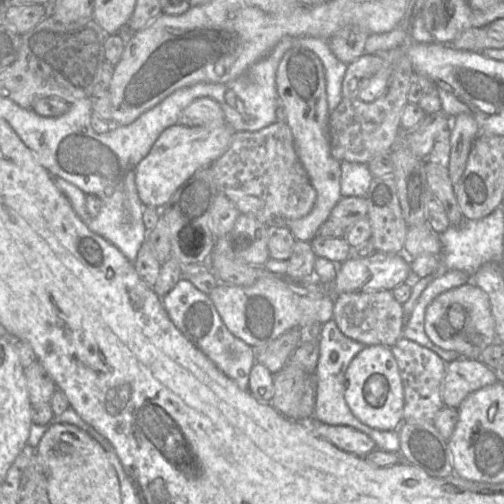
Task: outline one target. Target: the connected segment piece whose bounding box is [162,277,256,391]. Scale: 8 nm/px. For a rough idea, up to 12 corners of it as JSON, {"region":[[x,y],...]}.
{"region":[[181,277],[162,303],[175,327],[241,390],[255,351]]}

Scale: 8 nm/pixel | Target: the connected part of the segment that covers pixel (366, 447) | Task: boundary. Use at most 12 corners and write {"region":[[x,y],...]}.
{"region":[[313,419],[317,436],[342,451],[365,457],[377,448],[371,437],[351,426]]}

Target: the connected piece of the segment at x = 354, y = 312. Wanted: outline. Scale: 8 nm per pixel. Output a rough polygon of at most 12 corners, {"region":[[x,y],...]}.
{"region":[[390,290],[335,296],[333,320],[365,346],[403,336],[403,305]]}

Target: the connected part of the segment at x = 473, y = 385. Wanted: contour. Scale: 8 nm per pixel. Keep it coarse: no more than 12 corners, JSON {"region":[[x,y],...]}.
{"region":[[479,359],[447,363],[443,403],[458,409],[471,392],[496,382]]}

